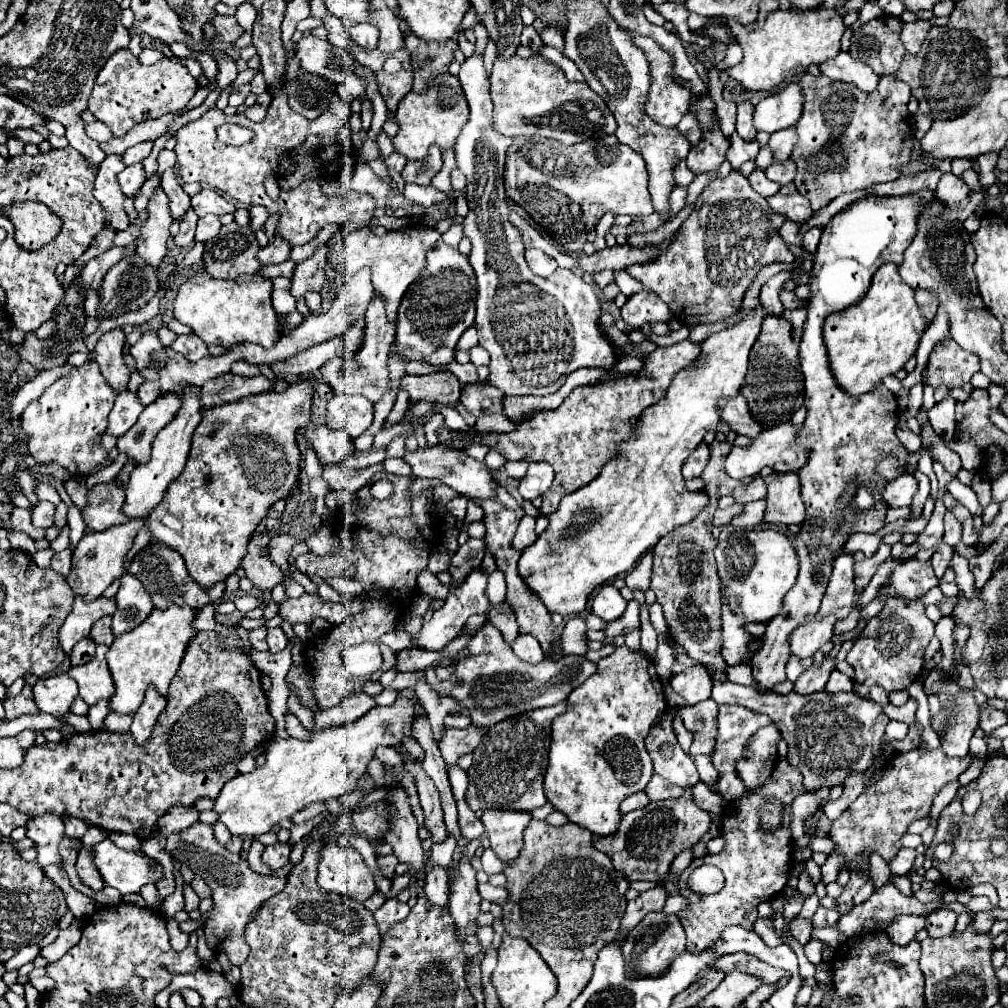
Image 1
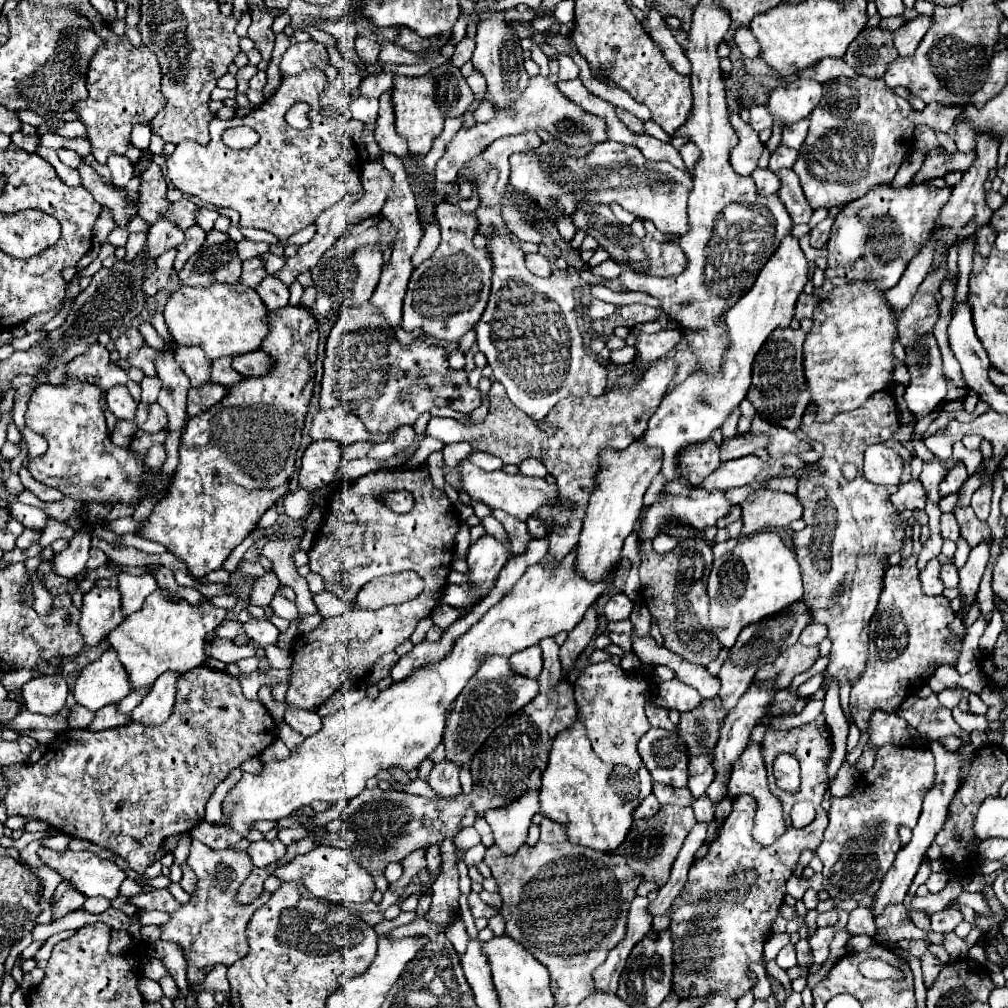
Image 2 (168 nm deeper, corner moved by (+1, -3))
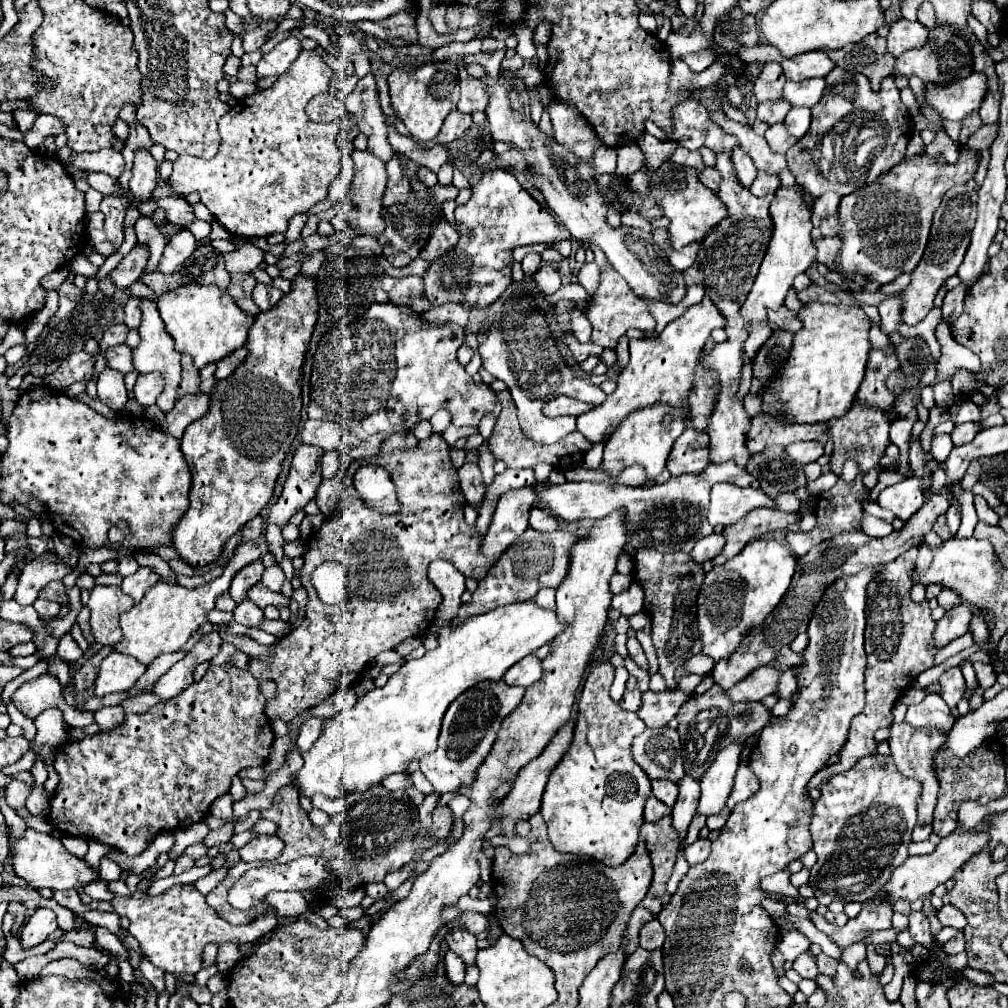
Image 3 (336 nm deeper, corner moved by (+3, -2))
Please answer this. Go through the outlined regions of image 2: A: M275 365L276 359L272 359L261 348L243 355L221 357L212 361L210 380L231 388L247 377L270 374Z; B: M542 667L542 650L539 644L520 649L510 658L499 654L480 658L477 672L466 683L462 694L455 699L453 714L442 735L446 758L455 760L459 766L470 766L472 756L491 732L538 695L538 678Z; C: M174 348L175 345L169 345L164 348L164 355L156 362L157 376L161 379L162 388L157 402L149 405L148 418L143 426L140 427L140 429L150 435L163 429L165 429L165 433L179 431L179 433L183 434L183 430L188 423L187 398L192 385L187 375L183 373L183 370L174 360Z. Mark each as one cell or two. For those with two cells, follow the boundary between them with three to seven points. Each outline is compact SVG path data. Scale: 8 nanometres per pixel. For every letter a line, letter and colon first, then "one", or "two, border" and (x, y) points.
A: two, border (231, 357), (231, 365), (246, 377)
B: two, border (509, 658), (508, 663), (516, 674), (537, 679)
C: two, border (157, 402), (166, 414), (164, 428)

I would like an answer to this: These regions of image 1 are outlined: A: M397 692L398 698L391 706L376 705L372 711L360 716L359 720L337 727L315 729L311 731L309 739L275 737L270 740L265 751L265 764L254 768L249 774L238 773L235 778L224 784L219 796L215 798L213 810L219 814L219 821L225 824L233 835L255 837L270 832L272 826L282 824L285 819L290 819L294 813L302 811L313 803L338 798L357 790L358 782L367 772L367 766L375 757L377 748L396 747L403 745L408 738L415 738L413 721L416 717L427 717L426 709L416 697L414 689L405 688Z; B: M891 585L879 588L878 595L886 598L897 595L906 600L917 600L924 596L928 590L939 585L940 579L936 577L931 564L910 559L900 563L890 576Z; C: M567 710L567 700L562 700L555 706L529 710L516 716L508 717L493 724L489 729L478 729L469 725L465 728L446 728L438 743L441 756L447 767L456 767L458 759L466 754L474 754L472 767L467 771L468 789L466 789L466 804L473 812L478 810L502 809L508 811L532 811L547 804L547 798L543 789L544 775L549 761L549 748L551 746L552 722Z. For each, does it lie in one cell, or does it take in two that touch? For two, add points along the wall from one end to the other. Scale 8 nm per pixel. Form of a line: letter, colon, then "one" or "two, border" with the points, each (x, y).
A: one
B: one
C: two, border (488, 729), (479, 741), (470, 752)

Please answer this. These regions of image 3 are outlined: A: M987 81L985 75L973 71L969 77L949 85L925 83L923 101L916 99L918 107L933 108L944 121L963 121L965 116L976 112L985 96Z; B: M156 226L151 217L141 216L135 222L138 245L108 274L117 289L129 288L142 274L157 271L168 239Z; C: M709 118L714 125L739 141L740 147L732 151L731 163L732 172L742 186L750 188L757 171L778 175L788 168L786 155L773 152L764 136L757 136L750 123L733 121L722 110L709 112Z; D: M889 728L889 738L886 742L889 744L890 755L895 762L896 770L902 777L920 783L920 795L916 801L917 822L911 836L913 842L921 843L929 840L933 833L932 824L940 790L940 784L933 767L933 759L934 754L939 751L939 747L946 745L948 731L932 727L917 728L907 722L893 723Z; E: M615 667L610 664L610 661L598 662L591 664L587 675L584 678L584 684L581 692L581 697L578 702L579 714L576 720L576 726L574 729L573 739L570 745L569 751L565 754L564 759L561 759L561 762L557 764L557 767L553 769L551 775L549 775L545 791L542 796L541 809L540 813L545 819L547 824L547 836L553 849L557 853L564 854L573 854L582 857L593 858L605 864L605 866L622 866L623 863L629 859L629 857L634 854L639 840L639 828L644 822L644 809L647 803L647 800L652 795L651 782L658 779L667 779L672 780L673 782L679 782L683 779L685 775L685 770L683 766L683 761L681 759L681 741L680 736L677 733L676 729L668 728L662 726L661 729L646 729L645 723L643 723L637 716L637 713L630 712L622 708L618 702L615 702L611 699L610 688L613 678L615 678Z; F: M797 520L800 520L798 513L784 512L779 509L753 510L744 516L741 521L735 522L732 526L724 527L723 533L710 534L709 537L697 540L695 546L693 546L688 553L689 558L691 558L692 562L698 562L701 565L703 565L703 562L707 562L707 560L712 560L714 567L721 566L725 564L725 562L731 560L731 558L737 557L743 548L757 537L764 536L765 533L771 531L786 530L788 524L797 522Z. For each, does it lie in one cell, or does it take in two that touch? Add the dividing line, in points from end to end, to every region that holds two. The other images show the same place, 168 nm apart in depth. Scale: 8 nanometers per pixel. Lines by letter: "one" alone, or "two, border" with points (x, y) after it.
A: one
B: two, border (138, 244), (141, 244), (149, 252), (144, 272)
C: two, border (741, 146), (750, 158), (757, 170)
D: one
E: two, border (646, 729), (632, 741), (630, 753), (634, 761), (652, 780)
F: two, border (722, 533), (724, 543), (712, 559)

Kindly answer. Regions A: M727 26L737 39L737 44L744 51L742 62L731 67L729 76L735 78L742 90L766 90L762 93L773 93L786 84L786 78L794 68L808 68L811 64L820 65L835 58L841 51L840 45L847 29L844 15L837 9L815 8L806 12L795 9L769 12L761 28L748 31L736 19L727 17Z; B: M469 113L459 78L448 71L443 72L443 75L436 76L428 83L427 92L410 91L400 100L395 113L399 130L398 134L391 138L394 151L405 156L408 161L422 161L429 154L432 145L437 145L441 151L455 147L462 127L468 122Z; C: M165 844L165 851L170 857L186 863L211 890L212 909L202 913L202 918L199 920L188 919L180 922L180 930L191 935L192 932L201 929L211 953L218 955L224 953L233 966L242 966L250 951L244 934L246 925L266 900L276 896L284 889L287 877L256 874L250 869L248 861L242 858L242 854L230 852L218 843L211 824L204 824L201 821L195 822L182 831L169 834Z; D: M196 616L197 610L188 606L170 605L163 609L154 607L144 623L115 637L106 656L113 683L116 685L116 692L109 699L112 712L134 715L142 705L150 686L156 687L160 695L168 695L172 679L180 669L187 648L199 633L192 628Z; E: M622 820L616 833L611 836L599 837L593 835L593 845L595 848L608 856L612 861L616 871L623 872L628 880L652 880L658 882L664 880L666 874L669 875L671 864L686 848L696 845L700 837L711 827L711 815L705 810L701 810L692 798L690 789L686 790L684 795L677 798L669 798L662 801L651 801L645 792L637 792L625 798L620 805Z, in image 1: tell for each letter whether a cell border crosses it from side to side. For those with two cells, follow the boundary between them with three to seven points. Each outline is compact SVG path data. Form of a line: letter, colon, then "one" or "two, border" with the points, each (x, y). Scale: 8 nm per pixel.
A: one
B: one
C: one
D: one
E: two, border (651, 801), (643, 807), (630, 810), (623, 815)

